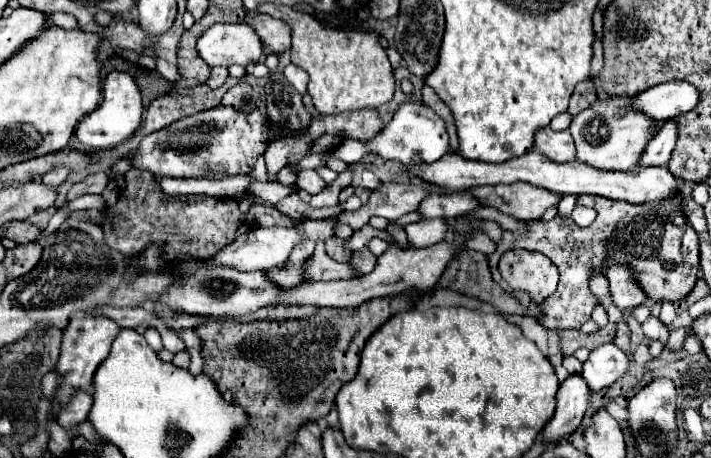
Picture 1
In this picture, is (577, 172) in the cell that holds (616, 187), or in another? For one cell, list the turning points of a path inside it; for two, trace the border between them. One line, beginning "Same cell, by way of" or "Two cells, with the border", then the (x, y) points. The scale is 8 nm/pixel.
Same cell, by way of (597, 180)

